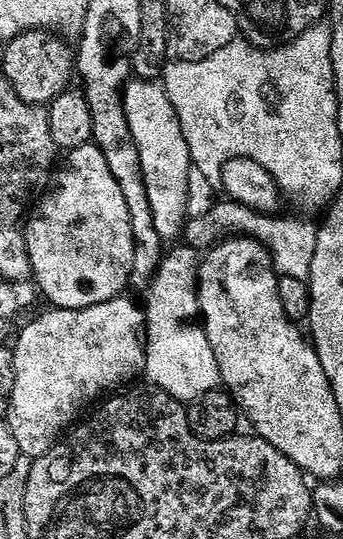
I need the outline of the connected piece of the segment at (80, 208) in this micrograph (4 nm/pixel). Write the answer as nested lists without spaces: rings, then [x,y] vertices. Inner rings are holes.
[[[91,140],[84,142],[71,148],[64,158],[65,163],[56,167],[51,181],[44,187],[46,190],[41,203],[28,211],[23,229],[27,240],[27,256],[31,256],[32,281],[40,297],[46,298],[49,301],[46,303],[54,307],[74,310],[111,300],[124,291],[121,289],[129,286],[133,237],[127,216],[127,200],[123,200],[123,192],[119,192],[111,176],[111,168],[107,168],[107,160],[103,160],[103,152],[99,152],[97,145]]]

